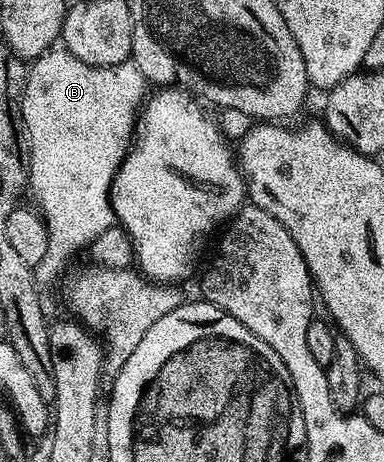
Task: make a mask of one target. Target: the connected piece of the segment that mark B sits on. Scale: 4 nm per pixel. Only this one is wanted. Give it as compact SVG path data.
M64 48L48 50L32 59L21 97L21 115L29 144L28 189L31 194L33 190L33 198L49 229L47 256L33 272L38 290L48 291L48 286L60 276L65 260L115 224L111 205L113 178L135 137L139 111L147 98L145 86L147 80L132 60L114 66L92 66Z

